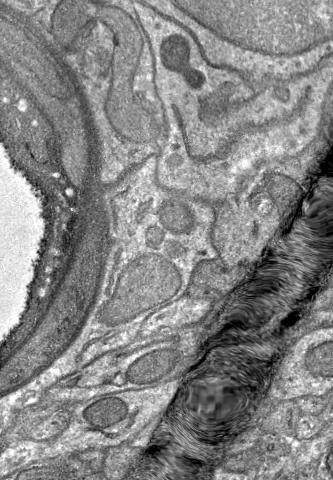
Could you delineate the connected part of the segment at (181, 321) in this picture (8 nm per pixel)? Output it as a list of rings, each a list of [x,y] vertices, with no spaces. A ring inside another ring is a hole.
[[[187,294],[149,315],[143,322],[139,337],[156,335],[166,329],[178,329],[201,322],[213,305],[213,298],[193,298]]]

